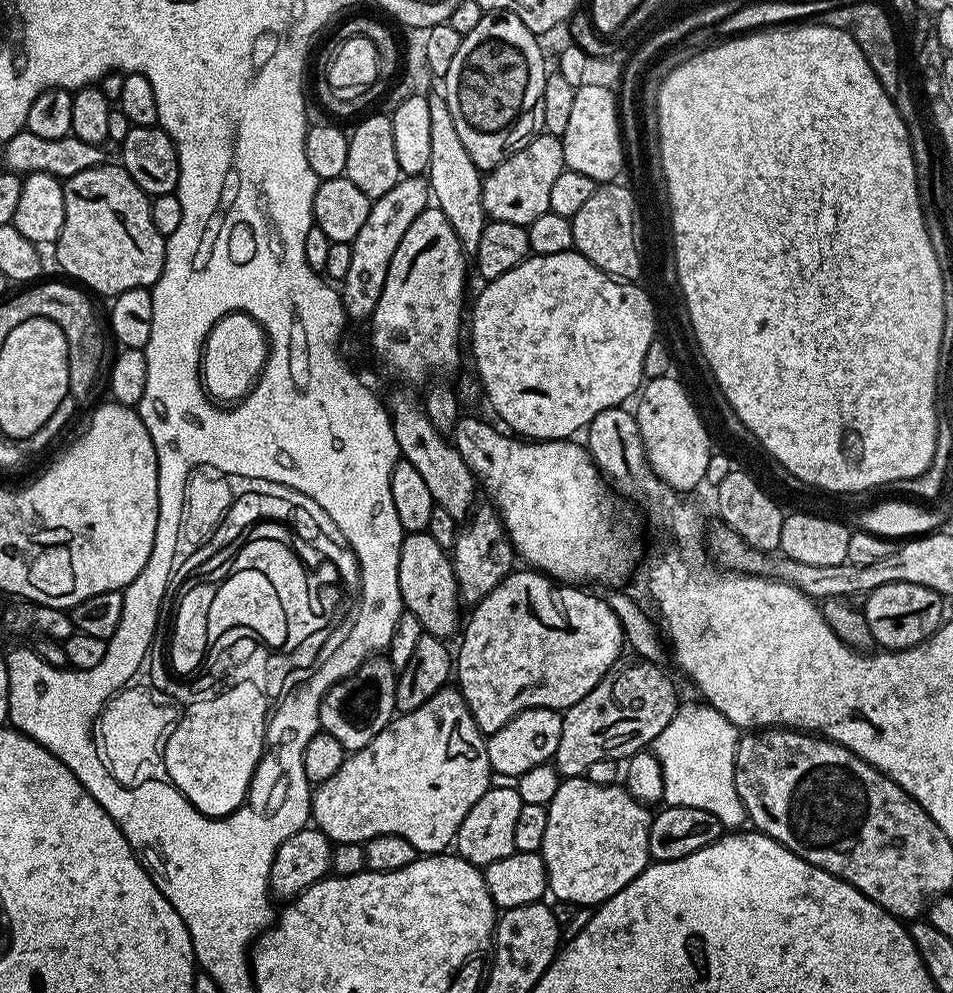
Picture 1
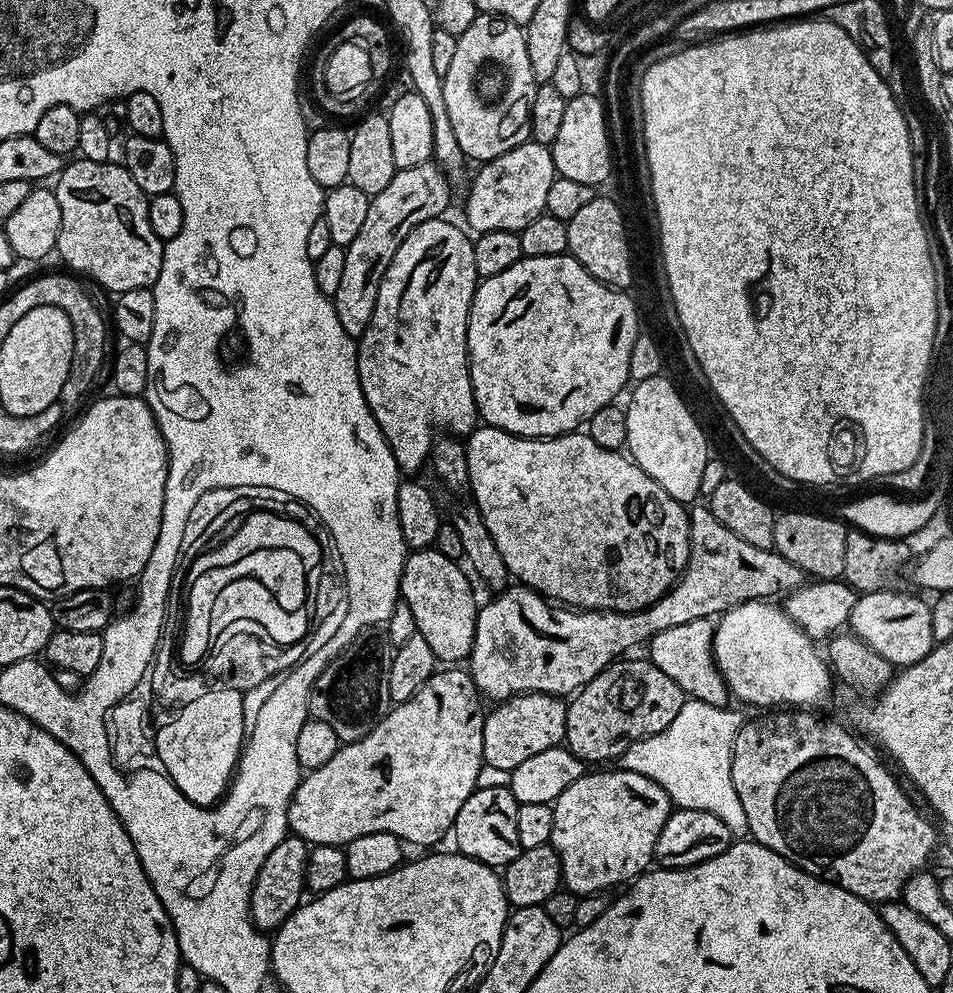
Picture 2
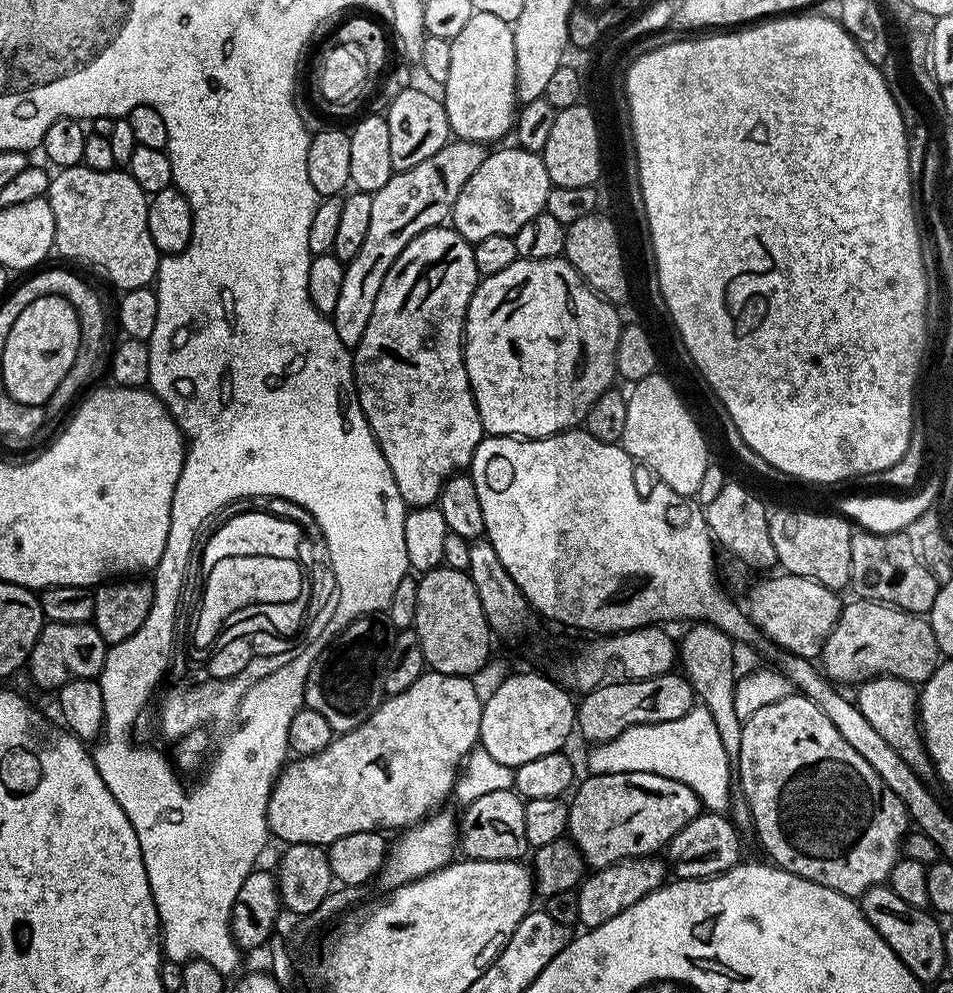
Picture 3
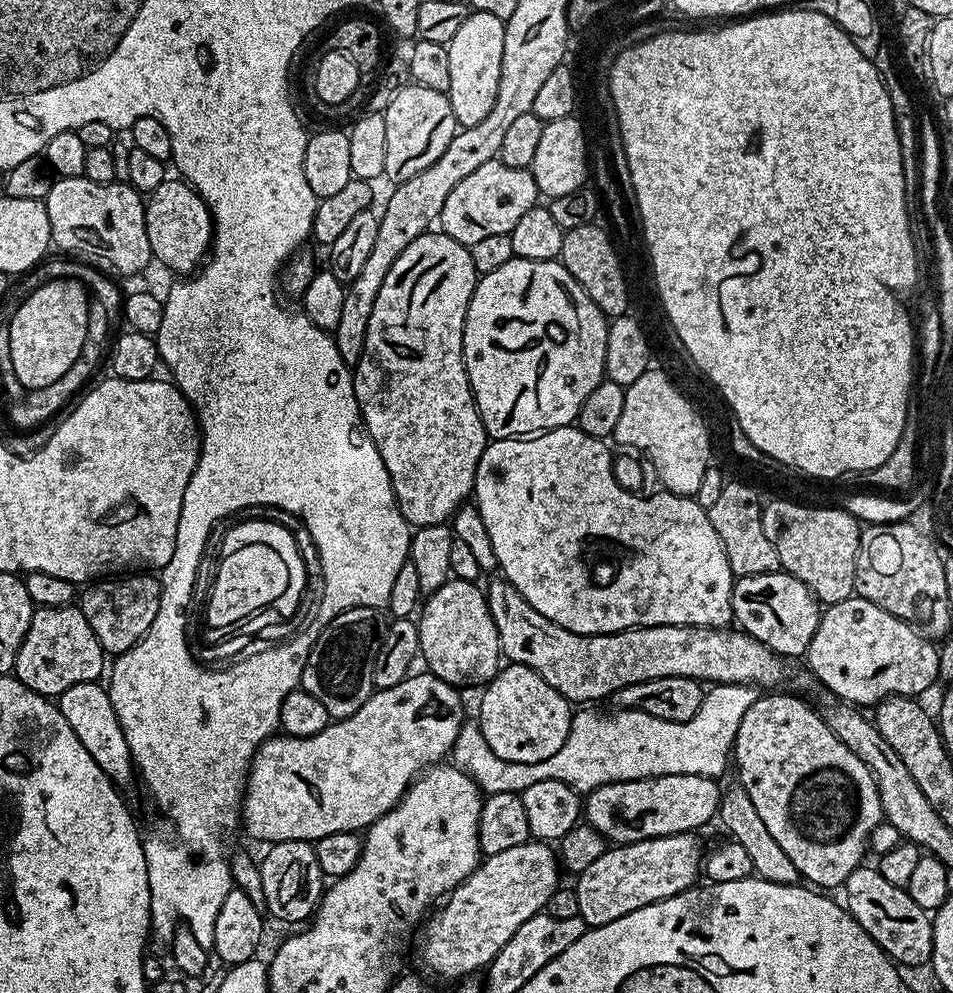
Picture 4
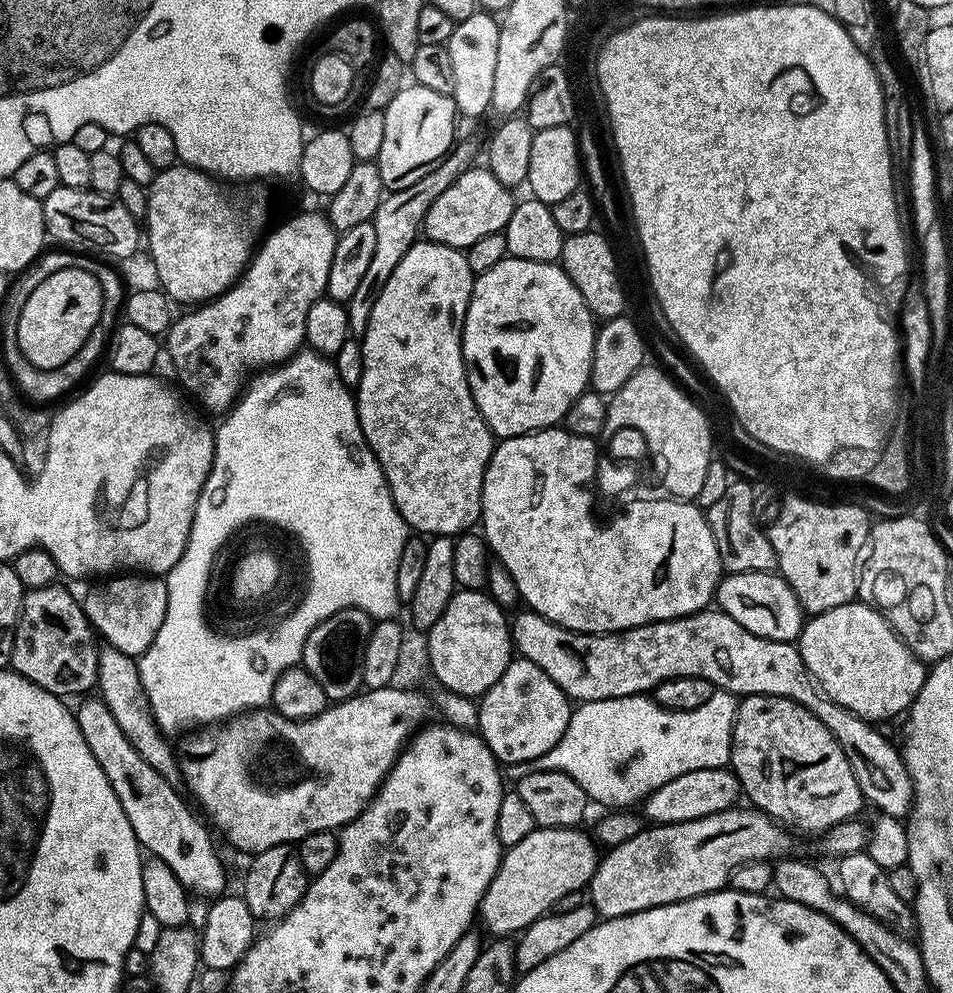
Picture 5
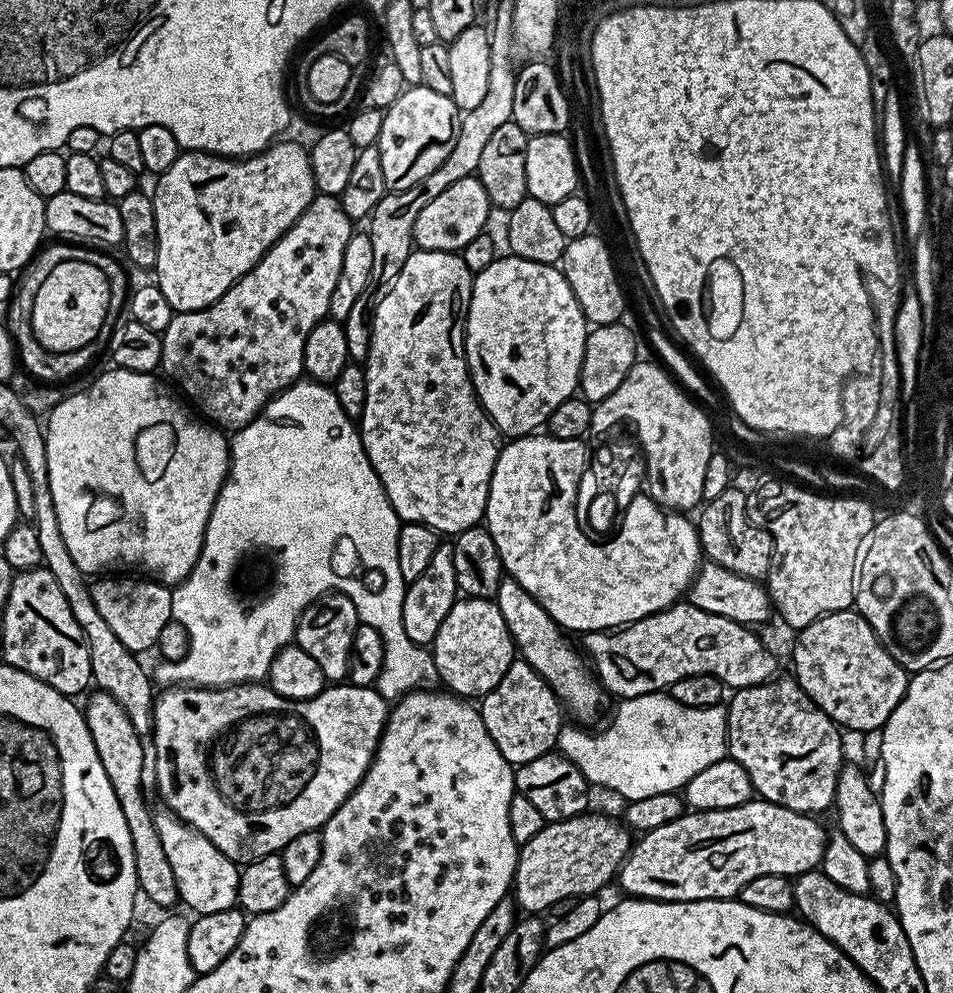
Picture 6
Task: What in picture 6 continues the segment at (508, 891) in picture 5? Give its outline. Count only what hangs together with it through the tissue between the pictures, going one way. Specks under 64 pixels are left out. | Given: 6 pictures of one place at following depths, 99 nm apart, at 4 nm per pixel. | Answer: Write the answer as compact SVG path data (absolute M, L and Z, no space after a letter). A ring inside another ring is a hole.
M592 815L545 823L544 828L519 849L514 899L525 913L547 913L554 902L562 898L596 896L599 888L617 879L620 867L628 857L629 829L619 819Z

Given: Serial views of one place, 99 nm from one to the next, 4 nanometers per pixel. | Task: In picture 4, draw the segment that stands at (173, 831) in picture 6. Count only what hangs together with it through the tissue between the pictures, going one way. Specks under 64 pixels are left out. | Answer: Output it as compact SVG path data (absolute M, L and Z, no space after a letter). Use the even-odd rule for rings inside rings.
M99 681L90 683L79 683L72 686L58 698L57 708L59 709L82 746L89 751L94 762L102 771L118 786L128 784L133 780L136 774L136 767L132 760L132 751L129 749L129 743L126 742L125 732L118 722L117 712L110 702L107 687Z

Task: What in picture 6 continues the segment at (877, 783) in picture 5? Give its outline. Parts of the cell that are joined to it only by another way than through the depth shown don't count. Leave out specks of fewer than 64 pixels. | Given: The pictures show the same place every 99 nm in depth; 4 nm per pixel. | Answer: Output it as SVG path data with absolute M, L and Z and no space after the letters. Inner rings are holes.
M677 602L619 630L587 633L583 651L605 693L613 692L616 698L663 692L678 678L694 674L710 674L735 690L758 686L777 675L775 654L752 632L730 618Z

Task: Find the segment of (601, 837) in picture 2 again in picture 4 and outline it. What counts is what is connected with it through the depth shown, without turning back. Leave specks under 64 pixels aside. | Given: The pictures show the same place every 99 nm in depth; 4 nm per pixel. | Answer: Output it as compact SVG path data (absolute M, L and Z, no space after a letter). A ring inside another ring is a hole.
M666 774L665 776L614 782L587 793L582 804L582 812L588 825L601 832L605 841L611 842L613 845L633 844L639 840L662 838L670 834L696 832L700 830L703 824L708 824L711 820L717 819L722 788L721 785L716 784L719 783L713 777L699 776L698 774Z

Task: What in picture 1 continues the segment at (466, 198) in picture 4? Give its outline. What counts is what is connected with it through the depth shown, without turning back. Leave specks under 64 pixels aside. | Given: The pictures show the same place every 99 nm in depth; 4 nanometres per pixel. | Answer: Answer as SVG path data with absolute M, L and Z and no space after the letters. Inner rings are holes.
M538 134L522 150L518 150L506 162L491 169L484 176L482 206L488 220L501 220L528 225L538 214L548 211L550 190L564 167L564 141L558 136Z

